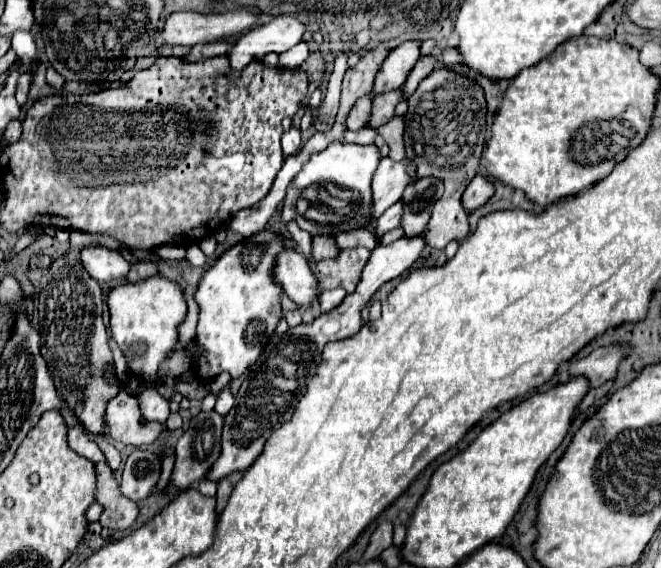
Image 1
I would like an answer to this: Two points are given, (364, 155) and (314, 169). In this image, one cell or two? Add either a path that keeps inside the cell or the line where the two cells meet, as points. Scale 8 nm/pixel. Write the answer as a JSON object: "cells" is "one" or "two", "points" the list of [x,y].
{"cells":"one","points":[[339,165]]}

